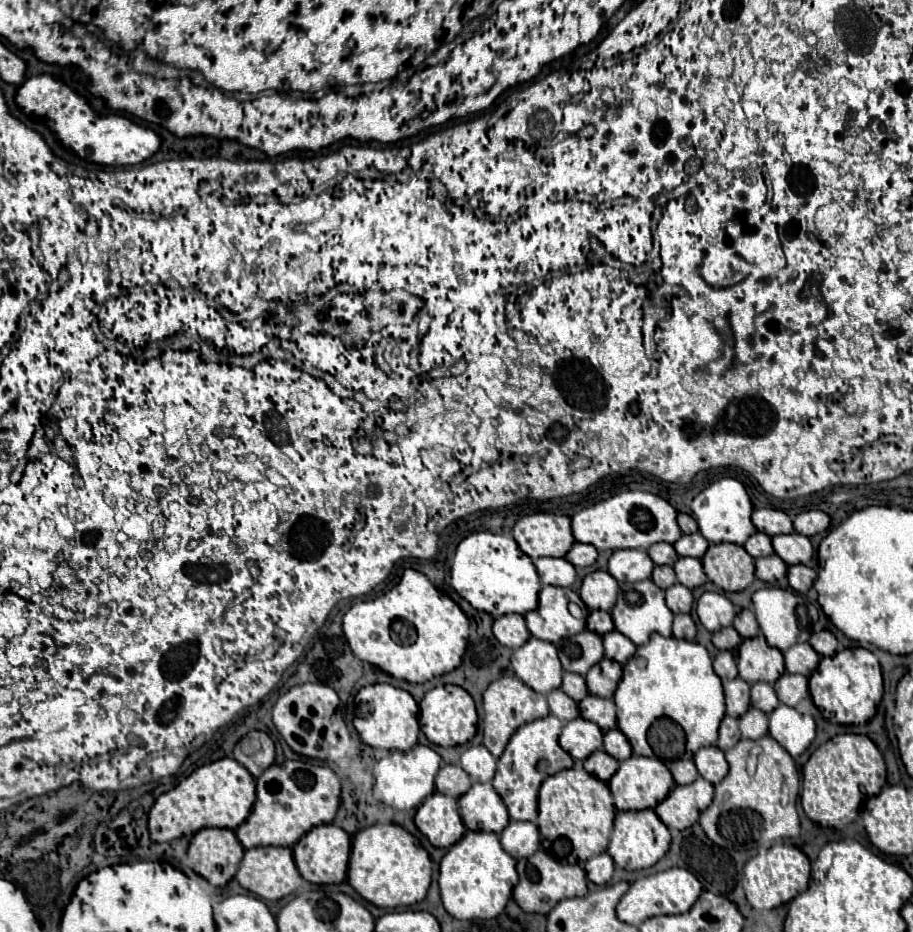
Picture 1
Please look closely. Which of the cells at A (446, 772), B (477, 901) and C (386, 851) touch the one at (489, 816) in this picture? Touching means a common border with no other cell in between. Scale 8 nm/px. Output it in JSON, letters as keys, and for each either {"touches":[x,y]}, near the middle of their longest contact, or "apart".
{"A":{"touches":[466,791]},"B":{"touches":[482,831]},"C":"apart"}

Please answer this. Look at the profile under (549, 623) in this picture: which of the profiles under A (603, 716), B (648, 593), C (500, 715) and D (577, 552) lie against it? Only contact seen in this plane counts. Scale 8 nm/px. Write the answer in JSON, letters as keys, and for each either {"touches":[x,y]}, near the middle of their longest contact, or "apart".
{"A":"apart","B":"apart","C":"apart","D":"apart"}

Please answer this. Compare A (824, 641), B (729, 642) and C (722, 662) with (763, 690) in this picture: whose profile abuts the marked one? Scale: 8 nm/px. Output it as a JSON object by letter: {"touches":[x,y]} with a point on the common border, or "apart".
{"A":"apart","B":"apart","C":"apart"}

